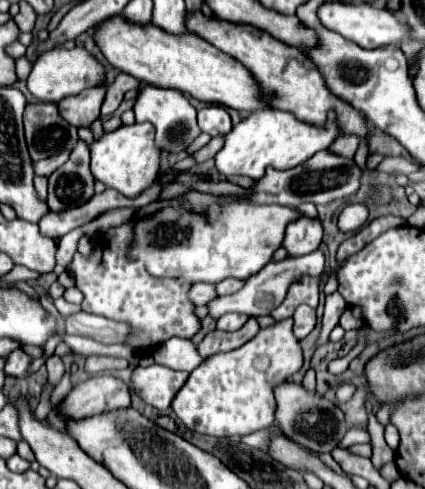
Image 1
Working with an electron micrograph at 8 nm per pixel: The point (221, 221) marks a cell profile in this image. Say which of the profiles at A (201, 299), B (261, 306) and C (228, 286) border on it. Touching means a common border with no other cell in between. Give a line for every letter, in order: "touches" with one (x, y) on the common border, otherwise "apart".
A: touches (203, 281)
B: touches (258, 271)
C: touches (230, 277)

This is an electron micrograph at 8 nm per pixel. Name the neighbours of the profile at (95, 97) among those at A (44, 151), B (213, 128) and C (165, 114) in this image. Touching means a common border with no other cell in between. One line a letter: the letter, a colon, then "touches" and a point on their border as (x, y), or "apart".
A: touches (64, 117)
B: apart
C: apart

